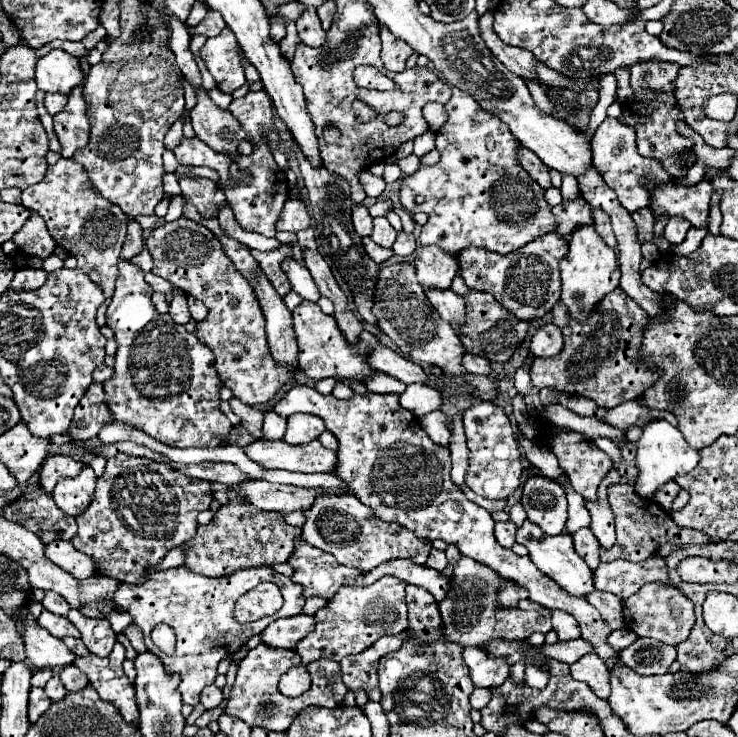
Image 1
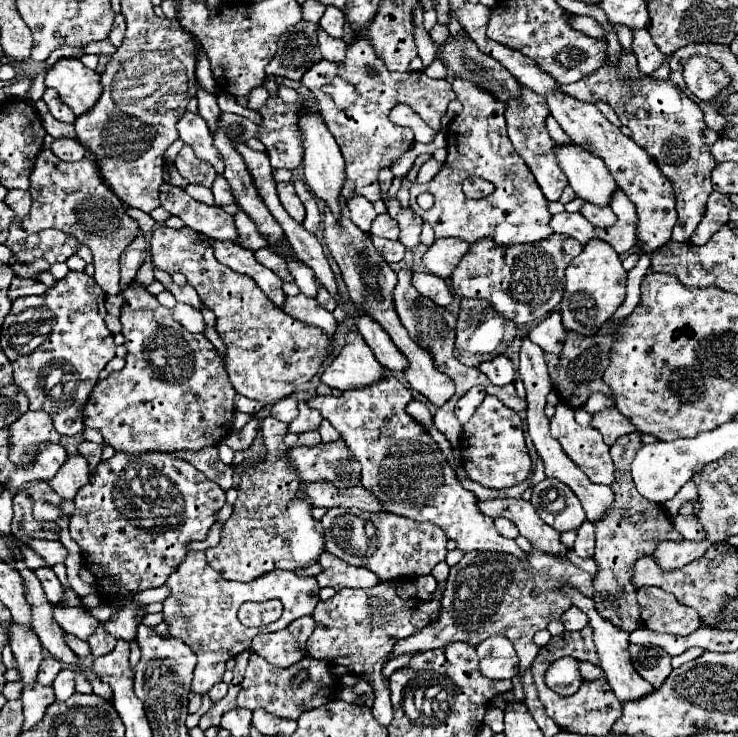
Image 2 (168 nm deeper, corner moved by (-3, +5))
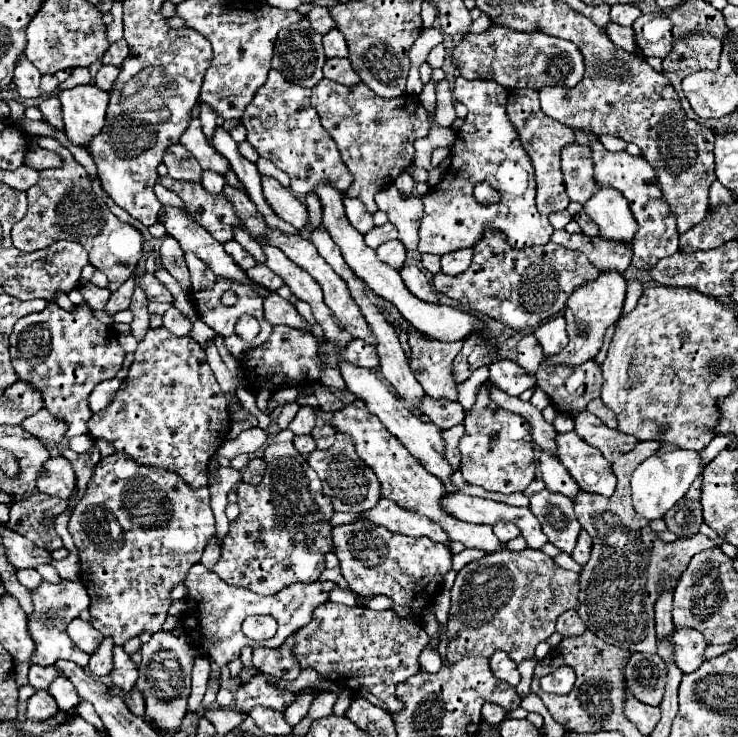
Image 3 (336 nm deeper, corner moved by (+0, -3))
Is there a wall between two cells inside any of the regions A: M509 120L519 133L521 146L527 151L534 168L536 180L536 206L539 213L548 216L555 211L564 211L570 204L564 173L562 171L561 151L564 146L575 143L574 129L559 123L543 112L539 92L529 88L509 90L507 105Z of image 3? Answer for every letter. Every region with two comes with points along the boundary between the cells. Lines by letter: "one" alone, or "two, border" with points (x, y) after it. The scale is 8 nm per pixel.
A: one

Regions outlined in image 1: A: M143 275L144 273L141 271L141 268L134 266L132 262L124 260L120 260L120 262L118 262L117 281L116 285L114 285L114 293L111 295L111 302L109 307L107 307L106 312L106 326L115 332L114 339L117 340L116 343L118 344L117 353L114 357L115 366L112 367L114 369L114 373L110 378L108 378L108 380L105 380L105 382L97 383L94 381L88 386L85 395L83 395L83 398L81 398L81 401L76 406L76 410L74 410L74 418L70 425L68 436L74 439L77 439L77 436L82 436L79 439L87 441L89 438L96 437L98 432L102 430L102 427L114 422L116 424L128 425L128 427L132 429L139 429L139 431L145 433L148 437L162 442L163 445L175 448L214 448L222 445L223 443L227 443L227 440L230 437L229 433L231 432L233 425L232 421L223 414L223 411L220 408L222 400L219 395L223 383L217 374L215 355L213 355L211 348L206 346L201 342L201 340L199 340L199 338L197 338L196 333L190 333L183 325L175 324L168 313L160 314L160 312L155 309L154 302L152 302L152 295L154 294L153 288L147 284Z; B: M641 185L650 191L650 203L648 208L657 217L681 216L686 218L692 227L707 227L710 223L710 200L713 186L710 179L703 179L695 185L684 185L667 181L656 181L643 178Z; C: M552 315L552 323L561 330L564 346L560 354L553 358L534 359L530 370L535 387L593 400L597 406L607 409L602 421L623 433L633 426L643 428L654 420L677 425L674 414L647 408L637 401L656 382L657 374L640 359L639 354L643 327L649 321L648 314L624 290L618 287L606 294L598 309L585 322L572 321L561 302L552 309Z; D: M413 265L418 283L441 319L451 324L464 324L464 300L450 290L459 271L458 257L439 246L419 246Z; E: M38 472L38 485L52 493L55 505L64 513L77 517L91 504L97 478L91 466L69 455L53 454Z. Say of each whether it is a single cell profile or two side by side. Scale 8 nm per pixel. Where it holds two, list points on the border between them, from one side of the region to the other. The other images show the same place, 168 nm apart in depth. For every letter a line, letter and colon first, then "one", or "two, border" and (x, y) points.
A: two, border (102, 383), (103, 403), (110, 412), (113, 421)
B: one
C: two, border (636, 400), (623, 401), (607, 409)
D: two, border (422, 287), (430, 286), (449, 289)
E: two, border (85, 465), (78, 474), (72, 477), (62, 477), (54, 485), (52, 492)

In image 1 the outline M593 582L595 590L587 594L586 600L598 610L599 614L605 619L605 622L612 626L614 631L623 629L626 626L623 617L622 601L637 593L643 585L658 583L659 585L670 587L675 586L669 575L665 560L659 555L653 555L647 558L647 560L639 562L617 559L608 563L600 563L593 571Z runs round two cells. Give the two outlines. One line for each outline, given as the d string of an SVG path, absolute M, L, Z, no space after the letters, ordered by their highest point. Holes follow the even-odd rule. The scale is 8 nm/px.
M653 555L639 562L617 559L600 563L593 571L593 582L595 589L618 596L621 601L637 593L643 585L649 583L675 586L665 560L659 555Z
M595 589L587 594L586 600L598 610L605 622L612 626L612 630L623 629L626 626L623 617L623 602L618 596Z

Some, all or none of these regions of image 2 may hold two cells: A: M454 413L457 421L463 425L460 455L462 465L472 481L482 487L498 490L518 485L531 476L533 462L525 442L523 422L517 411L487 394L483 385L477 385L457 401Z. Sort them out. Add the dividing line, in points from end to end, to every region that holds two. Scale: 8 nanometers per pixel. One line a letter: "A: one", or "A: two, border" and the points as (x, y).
A: two, border (487, 394), (474, 410), (463, 426)

